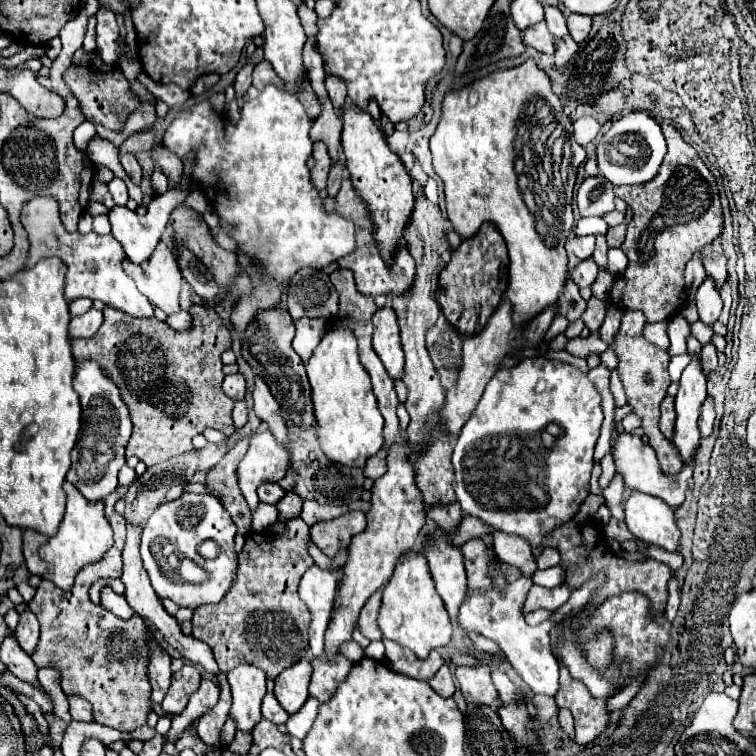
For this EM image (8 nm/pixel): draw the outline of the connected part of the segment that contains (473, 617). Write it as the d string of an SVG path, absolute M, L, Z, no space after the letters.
M597 571L593 573L593 577L589 581L585 581L579 589L575 589L569 597L569 603L565 603L563 607L559 607L553 615L551 621L545 621L543 625L537 627L529 627L525 623L525 619L521 617L525 599L530 588L533 586L533 577L531 575L521 575L515 583L511 583L507 589L477 589L477 591L469 591L467 601L463 601L461 611L459 611L459 627L467 633L477 631L487 639L493 639L501 651L505 653L507 661L511 663L511 667L523 677L523 681L541 695L549 695L555 697L559 691L559 663L555 661L551 647L549 647L549 629L555 621L559 621L563 615L567 615L569 611L573 611L573 607L581 607L589 601L591 593L595 593L601 585L605 583L605 571Z

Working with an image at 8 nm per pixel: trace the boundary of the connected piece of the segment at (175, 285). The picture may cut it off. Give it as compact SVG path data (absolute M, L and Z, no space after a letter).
M163 241L157 245L151 261L145 261L143 265L131 265L131 261L125 261L123 269L133 277L137 289L147 295L155 307L167 315L181 311L179 293L183 287L183 275L175 265L175 255Z

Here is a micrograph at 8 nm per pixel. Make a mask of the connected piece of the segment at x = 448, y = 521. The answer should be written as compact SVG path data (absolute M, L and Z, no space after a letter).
M459 501L451 505L433 505L427 509L427 517L433 519L443 529L451 529L461 521L461 505Z

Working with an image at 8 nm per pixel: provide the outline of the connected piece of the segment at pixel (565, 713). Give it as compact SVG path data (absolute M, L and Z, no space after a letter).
M559 708L558 719L561 728L567 733L567 735L569 735L569 737L574 739L574 720L571 712L566 708Z

